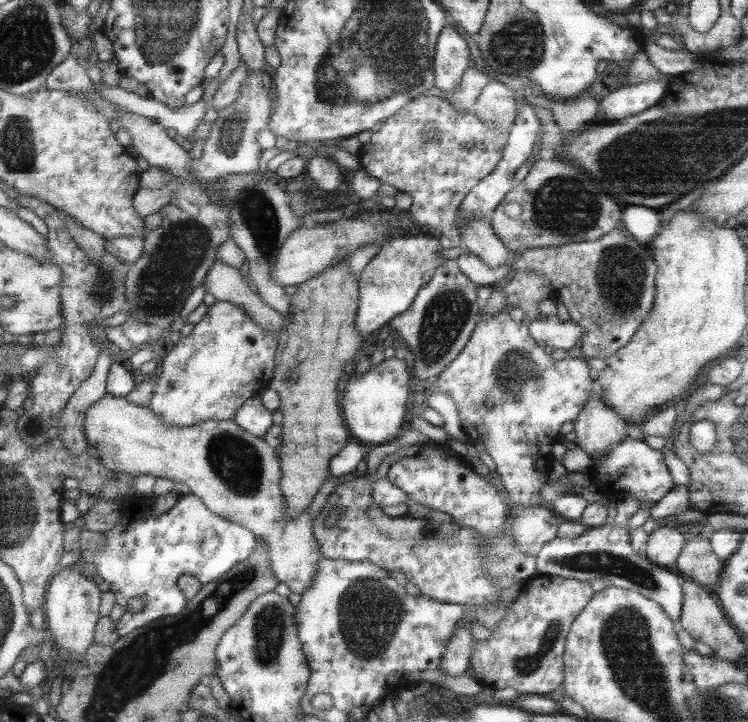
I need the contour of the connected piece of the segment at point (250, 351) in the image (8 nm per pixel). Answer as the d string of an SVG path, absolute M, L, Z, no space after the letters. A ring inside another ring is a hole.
M211 301L211 308L188 336L163 360L158 390L151 404L152 409L168 423L176 426L192 426L216 419L236 420L244 403L259 396L262 389L271 387L277 371L280 337L264 330L250 315L247 308L232 302Z

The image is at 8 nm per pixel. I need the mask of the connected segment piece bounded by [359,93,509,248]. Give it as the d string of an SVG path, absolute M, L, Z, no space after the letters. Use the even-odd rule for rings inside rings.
M432 93L415 98L410 104L404 106L374 133L370 142L363 144L359 152L361 168L378 178L384 185L393 186L399 192L410 195L412 197L410 212L414 222L422 227L438 230L442 248L456 248L463 244L456 224L457 210L466 194L476 187L480 180L494 173L502 159L508 134L508 129L488 127L474 113L462 113L456 110L446 98ZM424 129L430 129L430 132L436 129L436 138L430 138L428 142L424 142Z

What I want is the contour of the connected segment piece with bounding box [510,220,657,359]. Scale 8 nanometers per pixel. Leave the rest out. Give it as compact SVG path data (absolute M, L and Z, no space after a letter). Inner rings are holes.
M621 220L615 230L596 241L566 243L550 248L530 248L523 251L520 257L514 258L514 262L510 264L513 271L530 270L548 278L551 297L560 300L568 309L569 320L582 326L586 332L577 347L577 353L583 358L603 359L613 356L630 342L654 305L657 266L652 261L651 250L646 245L633 243L629 236L623 236L619 227L623 227Z

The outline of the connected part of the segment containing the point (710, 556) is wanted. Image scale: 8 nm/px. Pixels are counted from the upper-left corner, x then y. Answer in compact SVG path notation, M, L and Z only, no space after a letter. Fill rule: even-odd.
M699 534L685 542L671 569L696 584L714 588L719 582L723 563L712 551L708 535Z

